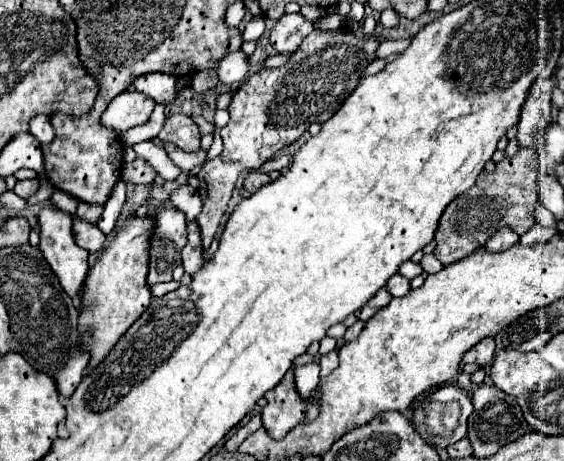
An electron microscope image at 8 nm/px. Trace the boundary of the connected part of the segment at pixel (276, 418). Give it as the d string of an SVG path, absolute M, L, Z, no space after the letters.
M289 369L281 379L281 383L265 397L267 397L267 407L261 411L261 417L263 417L263 427L267 429L271 439L285 437L297 423L305 419L307 405L297 395L293 369Z

